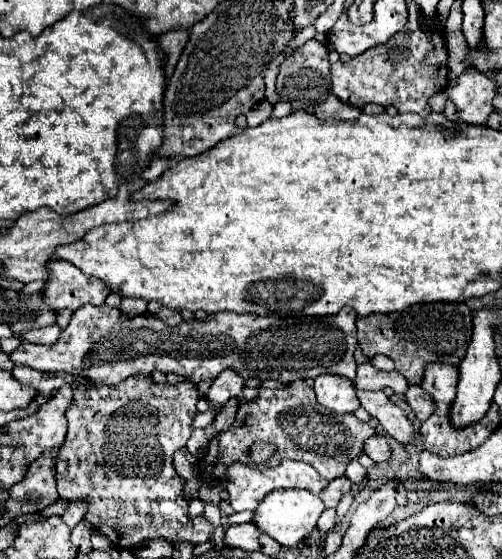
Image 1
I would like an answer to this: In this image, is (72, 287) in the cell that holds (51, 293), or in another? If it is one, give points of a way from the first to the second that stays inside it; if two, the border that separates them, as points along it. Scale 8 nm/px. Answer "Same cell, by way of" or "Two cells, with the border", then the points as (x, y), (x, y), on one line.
Same cell, by way of (61, 286)

